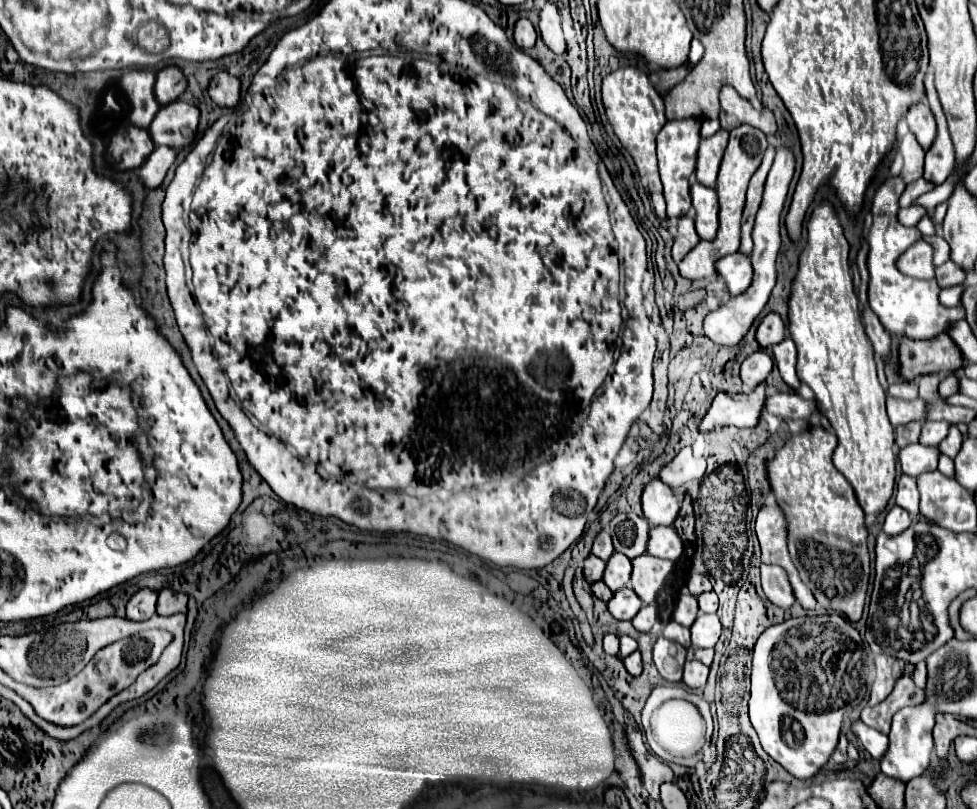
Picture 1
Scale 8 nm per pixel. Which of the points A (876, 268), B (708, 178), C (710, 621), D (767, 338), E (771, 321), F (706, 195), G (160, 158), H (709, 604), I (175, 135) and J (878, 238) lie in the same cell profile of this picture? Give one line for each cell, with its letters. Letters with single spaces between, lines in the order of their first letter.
A J
B
C
D E
F
G
H
I

